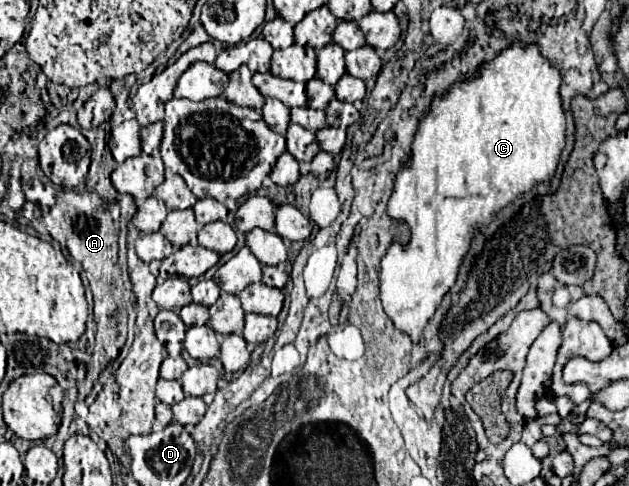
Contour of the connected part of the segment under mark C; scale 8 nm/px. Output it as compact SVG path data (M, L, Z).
M517 39L495 59L481 63L477 77L455 81L443 95L433 95L429 109L419 119L409 161L399 171L387 203L387 215L393 221L407 223L411 239L409 243L393 241L387 247L379 273L383 311L395 329L409 335L415 345L423 343L425 325L433 319L445 293L457 283L459 269L473 243L473 231L489 225L503 207L529 193L535 185L547 185L555 177L567 129L559 87L561 73L541 55L539 45Z

